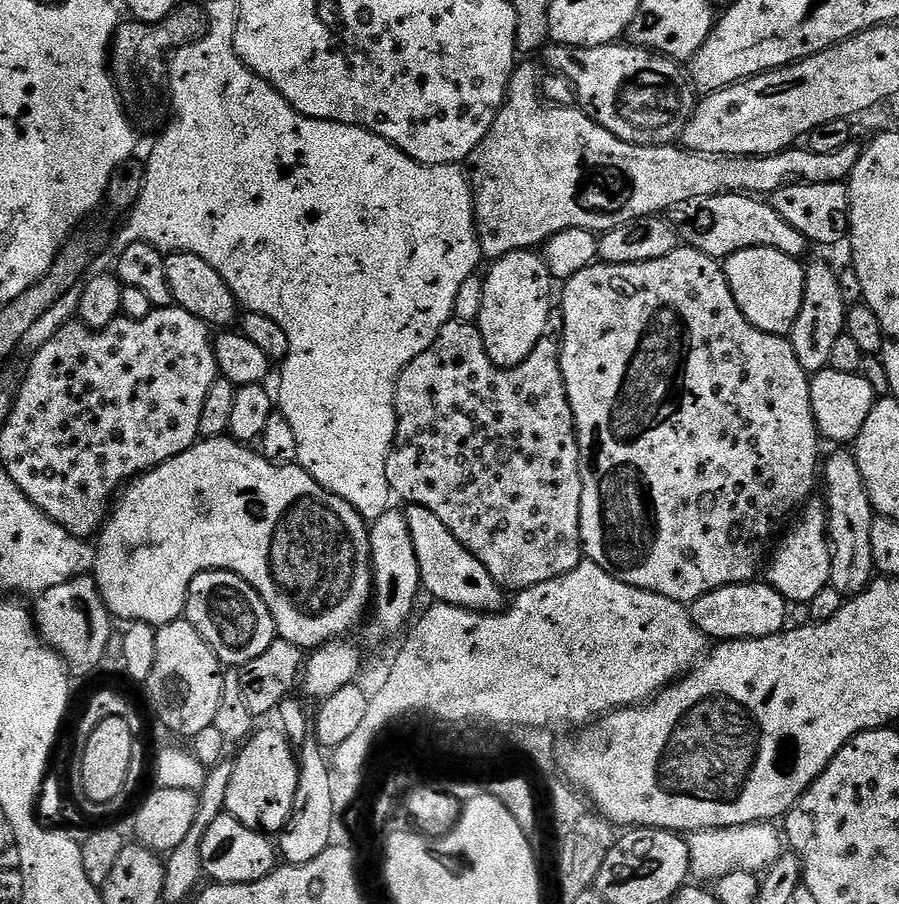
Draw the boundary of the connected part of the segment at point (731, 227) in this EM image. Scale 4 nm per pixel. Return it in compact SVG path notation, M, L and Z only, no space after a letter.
M722 192L719 196L703 196L690 202L682 202L674 209L674 227L677 237L687 247L715 260L725 261L729 256L751 248L773 248L782 250L782 254L804 258L810 249L809 240L801 232L794 230L772 208L771 203L752 194Z

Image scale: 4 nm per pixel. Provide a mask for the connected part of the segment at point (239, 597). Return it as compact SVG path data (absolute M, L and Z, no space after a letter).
M203 572L190 582L186 619L225 666L248 664L277 639L276 623L266 602L241 576L232 572Z

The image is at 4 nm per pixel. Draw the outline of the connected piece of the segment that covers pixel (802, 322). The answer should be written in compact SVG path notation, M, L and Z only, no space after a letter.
M816 260L812 265L809 263L804 270L802 310L794 322L790 339L794 354L798 354L798 362L810 374L821 372L823 368L828 367L830 350L845 331L846 305L839 290L837 273L837 269L835 267L832 269L824 260Z

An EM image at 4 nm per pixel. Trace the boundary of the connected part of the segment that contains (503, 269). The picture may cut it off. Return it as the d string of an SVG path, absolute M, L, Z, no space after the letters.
M532 250L506 254L489 268L492 269L489 270L488 276L483 277L484 293L478 321L482 342L486 354L491 358L493 364L500 368L517 368L549 331L548 319L552 316L552 284L554 285L554 280L549 273L548 265L544 263L543 255Z

